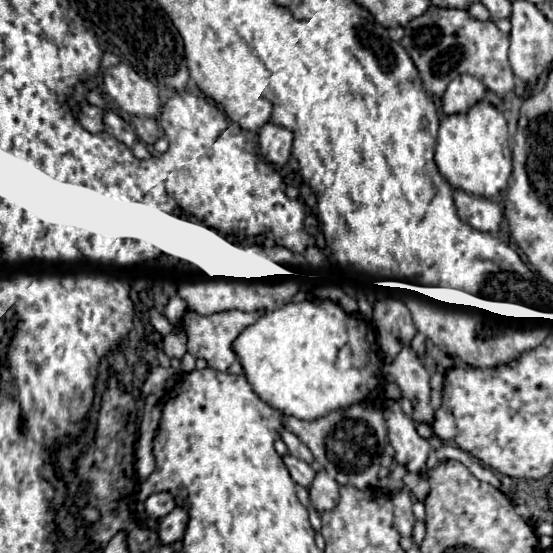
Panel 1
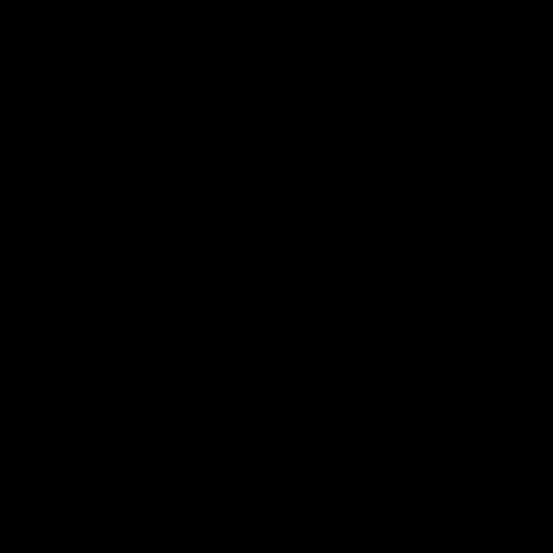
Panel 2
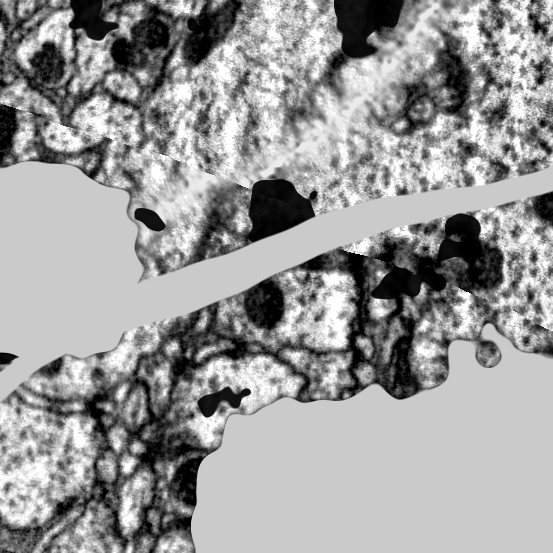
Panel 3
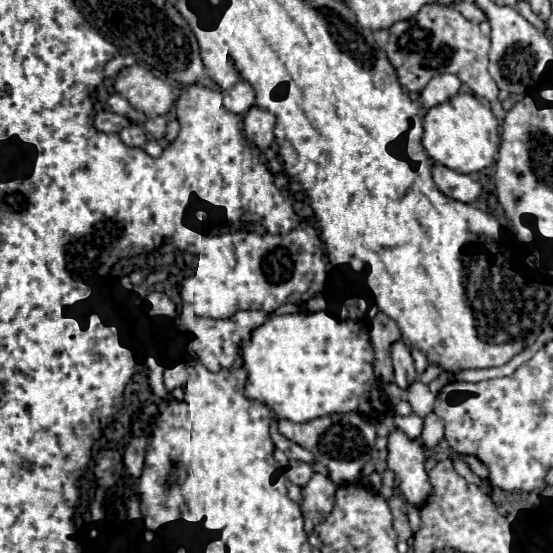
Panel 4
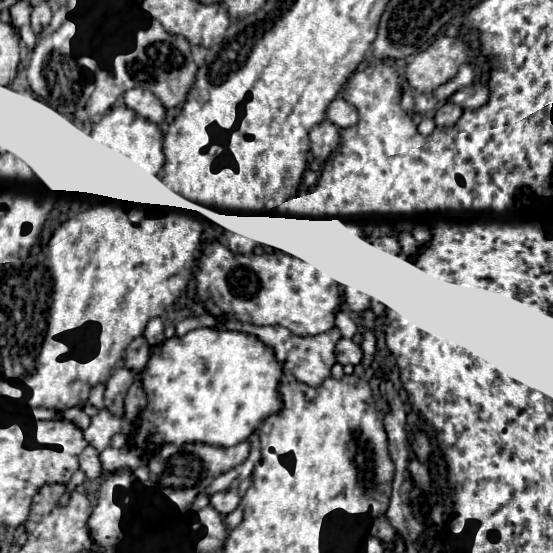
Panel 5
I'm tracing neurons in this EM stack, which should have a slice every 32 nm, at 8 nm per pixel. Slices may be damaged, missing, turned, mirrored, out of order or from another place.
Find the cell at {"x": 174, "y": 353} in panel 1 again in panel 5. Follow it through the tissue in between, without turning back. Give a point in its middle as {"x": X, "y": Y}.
{"x": 345, "y": 352}

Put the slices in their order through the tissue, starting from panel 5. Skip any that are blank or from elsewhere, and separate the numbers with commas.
5, 4, 3, 1

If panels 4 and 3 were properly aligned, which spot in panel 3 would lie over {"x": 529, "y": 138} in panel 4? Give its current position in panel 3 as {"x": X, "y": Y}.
{"x": 6, "y": 122}

